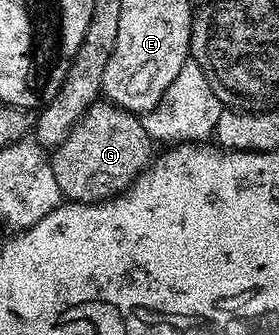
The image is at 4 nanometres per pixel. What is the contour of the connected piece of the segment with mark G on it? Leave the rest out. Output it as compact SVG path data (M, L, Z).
M100 99L90 105L81 120L71 128L69 135L50 154L49 160L62 196L68 202L80 201L91 205L95 201L109 201L119 193L124 193L151 164L153 160L151 148L153 148L151 136L145 131L142 120L136 114L127 113L110 101Z

